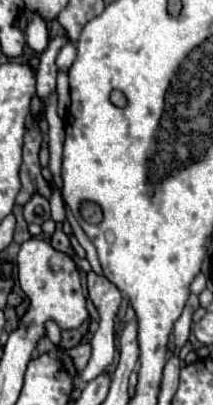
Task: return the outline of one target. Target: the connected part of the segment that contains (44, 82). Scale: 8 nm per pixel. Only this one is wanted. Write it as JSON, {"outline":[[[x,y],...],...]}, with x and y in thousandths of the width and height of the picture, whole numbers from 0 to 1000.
{"outline":[[[268,89],[230,104],[211,128],[183,133],[183,168],[174,168],[174,237],[192,252],[211,252],[258,227],[258,193],[268,193],[268,163],[258,143],[277,123],[324,104],[315,89]]]}

